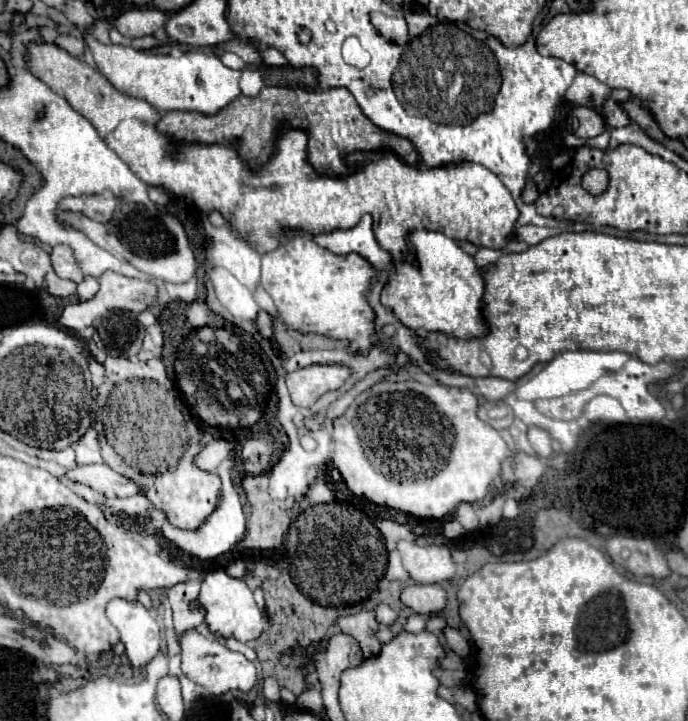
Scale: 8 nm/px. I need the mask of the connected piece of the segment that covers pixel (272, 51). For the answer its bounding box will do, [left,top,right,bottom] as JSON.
[258,46,286,66]

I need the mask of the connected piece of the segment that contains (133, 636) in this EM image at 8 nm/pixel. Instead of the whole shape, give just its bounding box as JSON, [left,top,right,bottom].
[106,598,162,666]

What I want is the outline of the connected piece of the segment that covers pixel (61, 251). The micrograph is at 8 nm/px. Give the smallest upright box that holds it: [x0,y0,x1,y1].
[50,246,84,284]

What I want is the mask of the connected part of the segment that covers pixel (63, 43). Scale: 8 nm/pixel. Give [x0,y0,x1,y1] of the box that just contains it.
[56,36,84,56]

